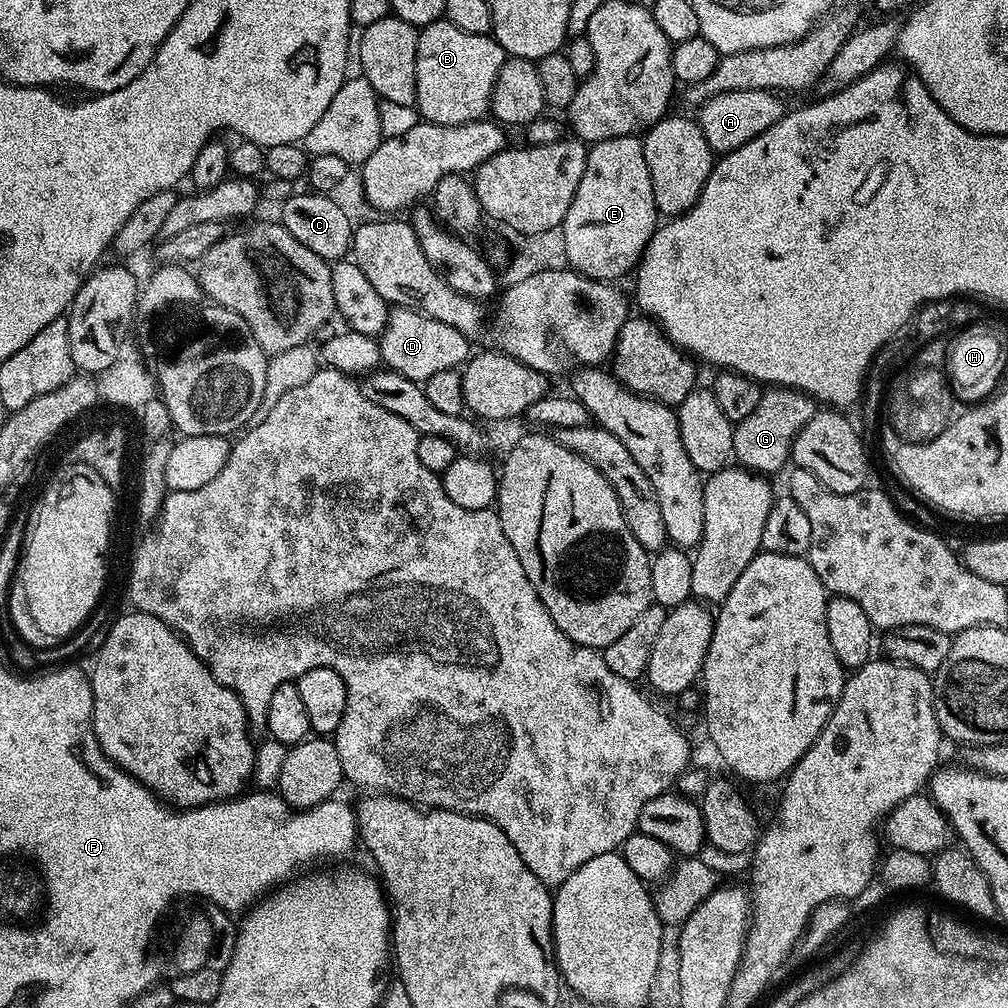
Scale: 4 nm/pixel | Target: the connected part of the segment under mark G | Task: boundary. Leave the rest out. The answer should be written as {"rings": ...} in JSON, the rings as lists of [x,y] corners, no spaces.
{"rings":[[[769,387],[761,391],[758,406],[747,418],[735,421],[732,429],[732,454],[735,463],[749,472],[769,474],[776,472],[792,459],[792,443],[796,436],[814,418],[817,401],[794,388]]]}

